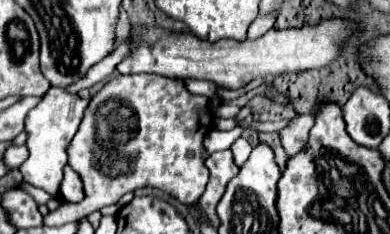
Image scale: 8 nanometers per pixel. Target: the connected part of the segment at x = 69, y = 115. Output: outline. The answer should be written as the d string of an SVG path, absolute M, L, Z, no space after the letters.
M50 87L48 93L42 97L42 101L26 117L26 131L28 131L26 145L30 149L30 157L26 159L24 167L34 167L42 171L42 183L48 183L48 187L44 187L46 191L54 191L52 183L56 183L60 191L62 167L68 163L66 147L72 141L74 133L78 131L86 107L88 99L80 99L78 95L66 93L62 87Z

